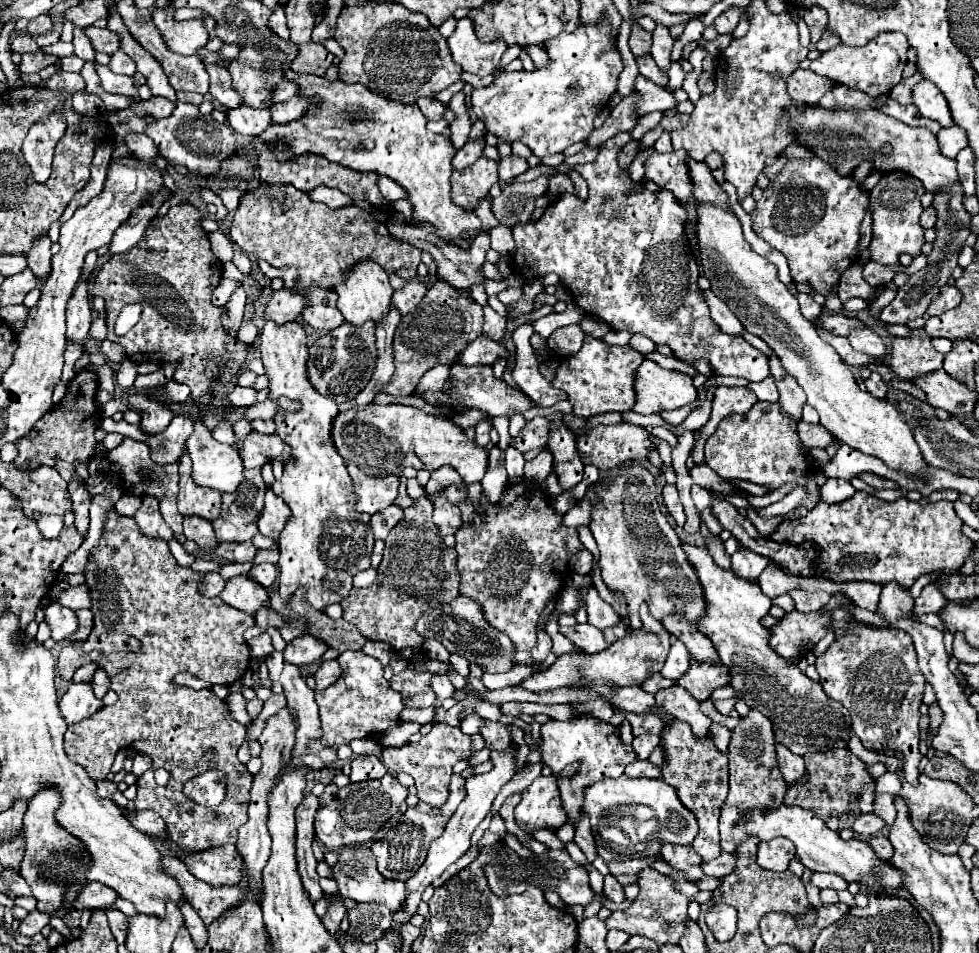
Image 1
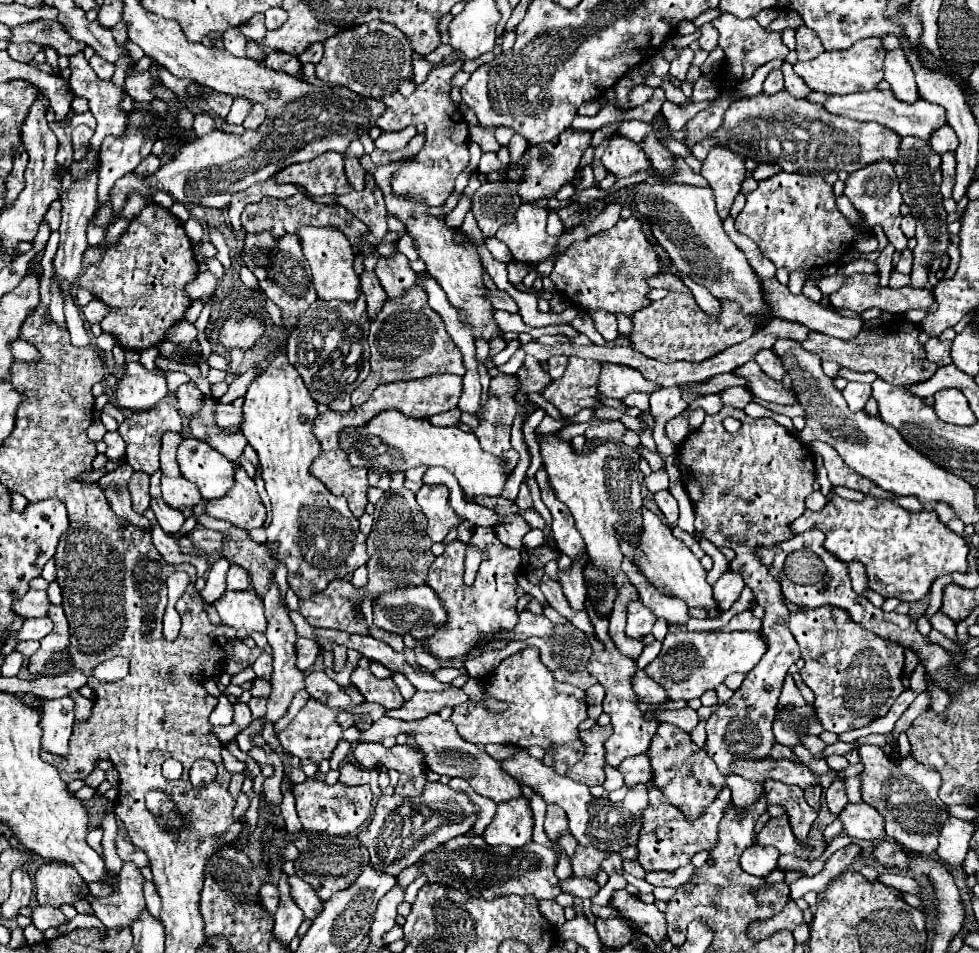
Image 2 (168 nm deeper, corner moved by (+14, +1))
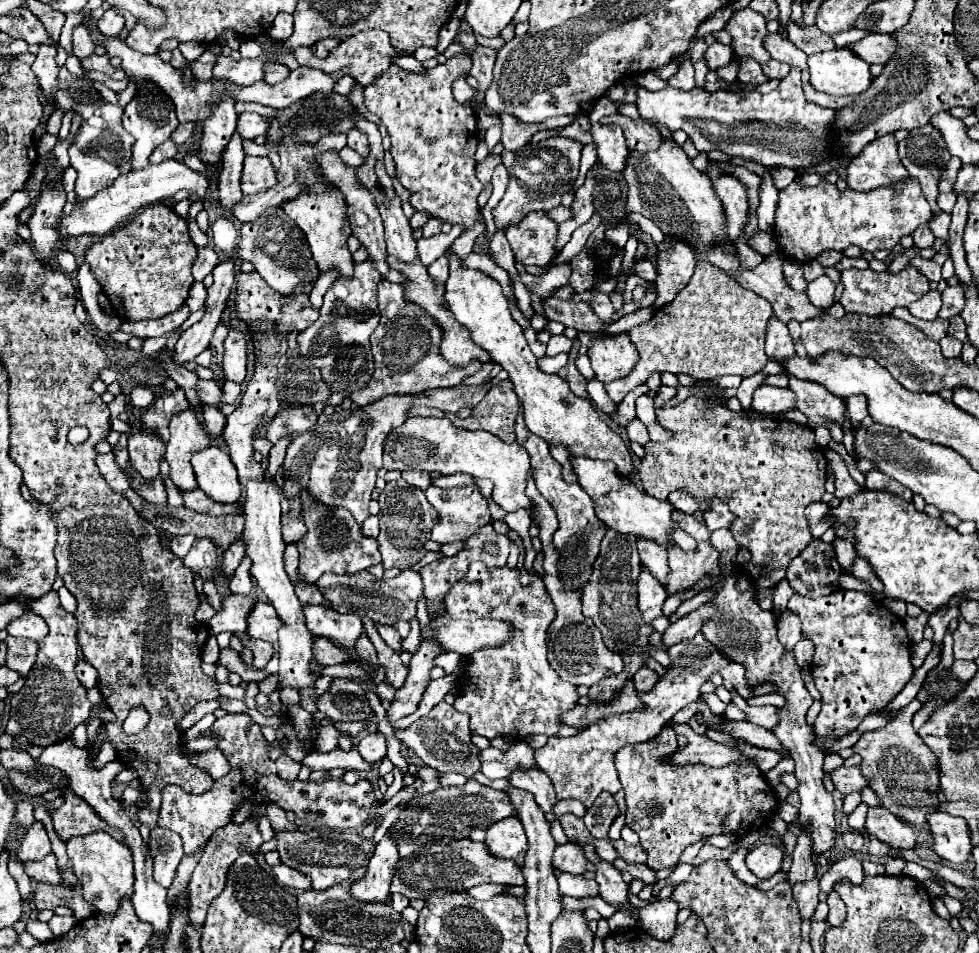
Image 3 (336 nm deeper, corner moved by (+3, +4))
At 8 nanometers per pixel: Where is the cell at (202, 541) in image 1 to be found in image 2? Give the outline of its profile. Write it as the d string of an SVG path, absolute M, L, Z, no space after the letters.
M152 499L150 501L150 509L156 515L158 525L162 527L164 533L176 533L180 531L180 527L184 525L184 515L178 509L168 507L168 503L164 503L164 499Z

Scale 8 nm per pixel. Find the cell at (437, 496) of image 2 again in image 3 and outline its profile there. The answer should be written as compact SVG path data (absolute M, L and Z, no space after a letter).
M475 484L463 486L463 488L449 488L449 490L431 486L425 490L425 496L427 496L429 504L439 512L439 524L431 530L431 540L435 540L435 542L447 544L447 542L457 542L457 540L467 540L481 526L491 522L487 500L481 496L481 492Z

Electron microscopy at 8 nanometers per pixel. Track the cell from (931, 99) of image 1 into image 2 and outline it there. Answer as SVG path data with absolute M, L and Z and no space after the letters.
M902 49L886 51L884 57L884 81L890 83L896 99L904 103L914 103L918 99L918 87L914 81L914 71L906 61Z

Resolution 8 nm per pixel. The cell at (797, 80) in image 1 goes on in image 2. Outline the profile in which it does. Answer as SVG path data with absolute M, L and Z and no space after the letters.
M780 69L770 71L770 73L768 73L768 77L766 77L766 81L764 81L764 85L762 85L762 89L764 89L764 93L768 93L768 95L774 95L774 93L782 91L782 89L784 89L782 71L780 71Z

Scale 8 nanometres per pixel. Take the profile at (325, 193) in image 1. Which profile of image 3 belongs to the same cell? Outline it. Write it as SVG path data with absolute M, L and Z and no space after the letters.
M245 156L243 174L241 174L241 190L245 196L269 190L277 184L275 170L269 158L259 156Z

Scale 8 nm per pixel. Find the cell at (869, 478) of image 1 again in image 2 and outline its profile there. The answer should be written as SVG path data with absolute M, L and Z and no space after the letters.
M812 441L810 447L812 447L813 453L818 453L824 459L824 467L832 485L844 485L848 489L862 491L862 493L866 493L870 497L876 497L876 499L894 499L892 493L886 493L884 489L876 487L874 483L870 483L868 479L864 479L862 475L848 467L834 447L828 445L828 443Z

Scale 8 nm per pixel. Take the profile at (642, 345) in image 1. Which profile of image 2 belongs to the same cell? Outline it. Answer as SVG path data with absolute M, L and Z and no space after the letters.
M594 311L592 313L592 319L594 319L594 327L596 331L608 341L612 343L616 339L616 333L618 333L618 327L616 327L616 317L608 311Z

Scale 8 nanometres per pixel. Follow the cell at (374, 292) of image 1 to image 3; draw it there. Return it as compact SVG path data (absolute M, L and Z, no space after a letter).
M337 190L337 192L329 192L329 194L315 194L315 192L299 194L295 200L285 204L283 210L305 232L313 258L319 264L319 272L337 270L337 274L341 278L351 278L355 262L353 262L353 254L347 246L347 238L351 236L351 226L349 226L345 208L347 206L345 206L343 194Z

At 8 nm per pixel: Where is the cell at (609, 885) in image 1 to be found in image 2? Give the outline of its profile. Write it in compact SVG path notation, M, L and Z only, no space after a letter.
M572 877L568 881L562 881L560 889L562 889L562 893L568 893L568 895L574 895L580 899L592 899L600 891L596 881L582 879L582 877Z

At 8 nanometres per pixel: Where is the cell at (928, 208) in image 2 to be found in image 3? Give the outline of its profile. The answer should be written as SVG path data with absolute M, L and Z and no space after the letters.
M929 124L923 128L915 128L905 140L899 142L899 158L909 174L919 182L927 202L931 204L933 216L939 216L939 180L945 174L945 162L951 158L947 146L943 144L943 136L939 136L939 132L935 132L935 128L931 128Z

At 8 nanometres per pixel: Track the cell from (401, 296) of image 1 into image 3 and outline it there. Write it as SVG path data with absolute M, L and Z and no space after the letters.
M385 200L379 206L379 212L385 224L387 254L411 264L417 258L417 242L413 238L413 228L401 210L401 200Z

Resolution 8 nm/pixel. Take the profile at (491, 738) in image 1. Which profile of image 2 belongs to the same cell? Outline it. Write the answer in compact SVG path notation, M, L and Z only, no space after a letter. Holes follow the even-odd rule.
M524 647L516 655L504 659L496 671L486 679L484 683L484 697L480 701L466 701L460 703L452 709L450 721L456 725L458 735L470 743L476 745L488 745L488 743L506 743L506 745L516 745L516 747L530 747L530 745L540 745L542 749L552 749L554 755L554 771L560 775L566 775L568 765L574 765L576 761L582 759L584 755L584 745L578 741L578 725L586 719L586 693L578 687L572 687L568 683L558 683L552 673L542 665L536 647ZM486 699L496 699L496 701L506 701L508 709L506 711L490 711L486 707Z

